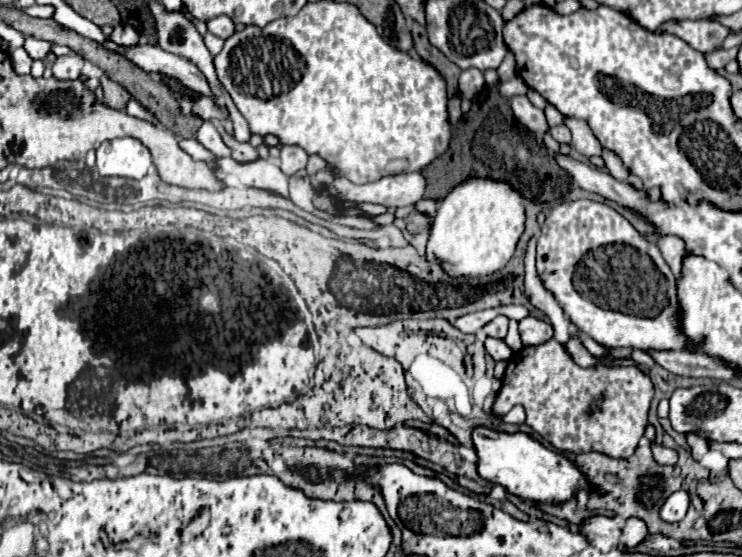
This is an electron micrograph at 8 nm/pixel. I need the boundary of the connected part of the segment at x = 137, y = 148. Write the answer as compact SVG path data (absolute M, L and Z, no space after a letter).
M116 138L102 142L96 150L96 170L100 176L124 176L140 180L152 166L150 152L138 140Z

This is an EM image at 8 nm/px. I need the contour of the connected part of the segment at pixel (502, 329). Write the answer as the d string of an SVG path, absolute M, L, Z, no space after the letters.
M496 316L496 320L492 320L488 324L488 328L484 328L484 334L492 336L492 338L506 338L506 332L508 332L508 318L506 316Z

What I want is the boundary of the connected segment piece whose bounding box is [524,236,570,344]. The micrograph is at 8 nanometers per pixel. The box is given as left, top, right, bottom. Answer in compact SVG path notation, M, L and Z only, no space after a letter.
M532 236L528 240L528 248L524 254L524 292L530 300L530 304L538 310L542 310L554 324L554 332L556 332L556 340L566 344L570 340L568 334L568 320L560 308L560 304L556 304L556 298L540 284L540 278L536 276L536 266L534 266L534 256L536 256L536 236Z

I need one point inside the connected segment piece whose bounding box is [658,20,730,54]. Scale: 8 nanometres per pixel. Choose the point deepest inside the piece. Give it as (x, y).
(705, 36)

